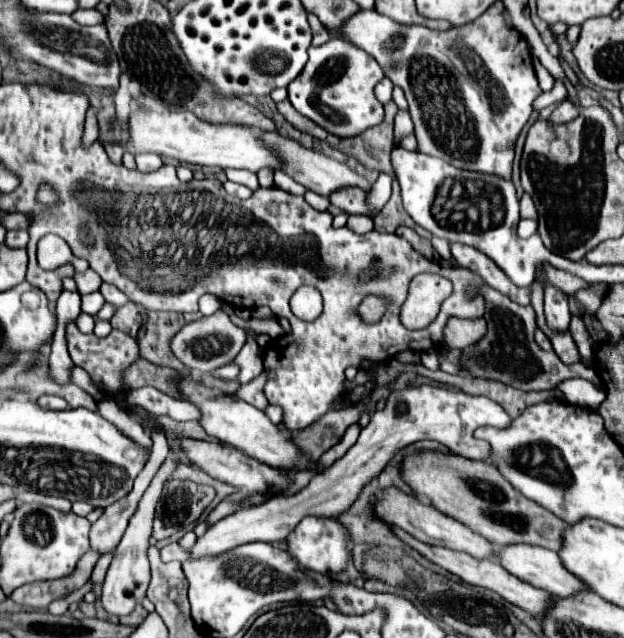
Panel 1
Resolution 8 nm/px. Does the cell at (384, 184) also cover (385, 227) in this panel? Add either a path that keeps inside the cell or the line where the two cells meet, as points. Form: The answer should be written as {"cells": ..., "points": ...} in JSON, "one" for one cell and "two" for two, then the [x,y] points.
{"cells":"two","points":[[374,215],[380,214],[380,211],[384,208],[384,205],[388,202],[388,199],[391,197],[393,182],[397,180]]}

